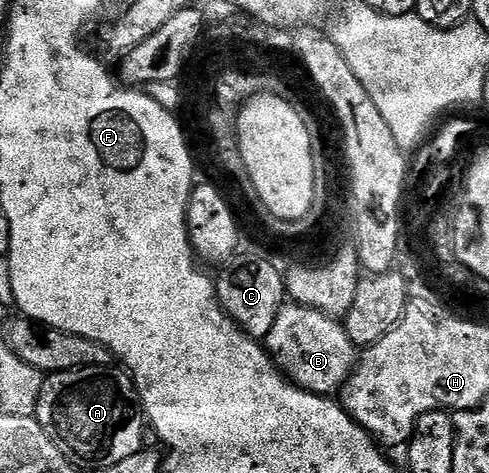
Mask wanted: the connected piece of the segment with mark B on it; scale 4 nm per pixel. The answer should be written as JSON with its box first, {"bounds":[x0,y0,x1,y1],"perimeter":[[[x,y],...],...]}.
{"bounds":[264,302,360,398],"perimeter":[[[293,302],[283,304],[280,314],[276,314],[276,322],[272,322],[272,330],[268,330],[264,347],[275,368],[291,384],[327,398],[341,389],[360,359],[359,349],[352,338],[348,338],[346,325],[341,319]]]}

